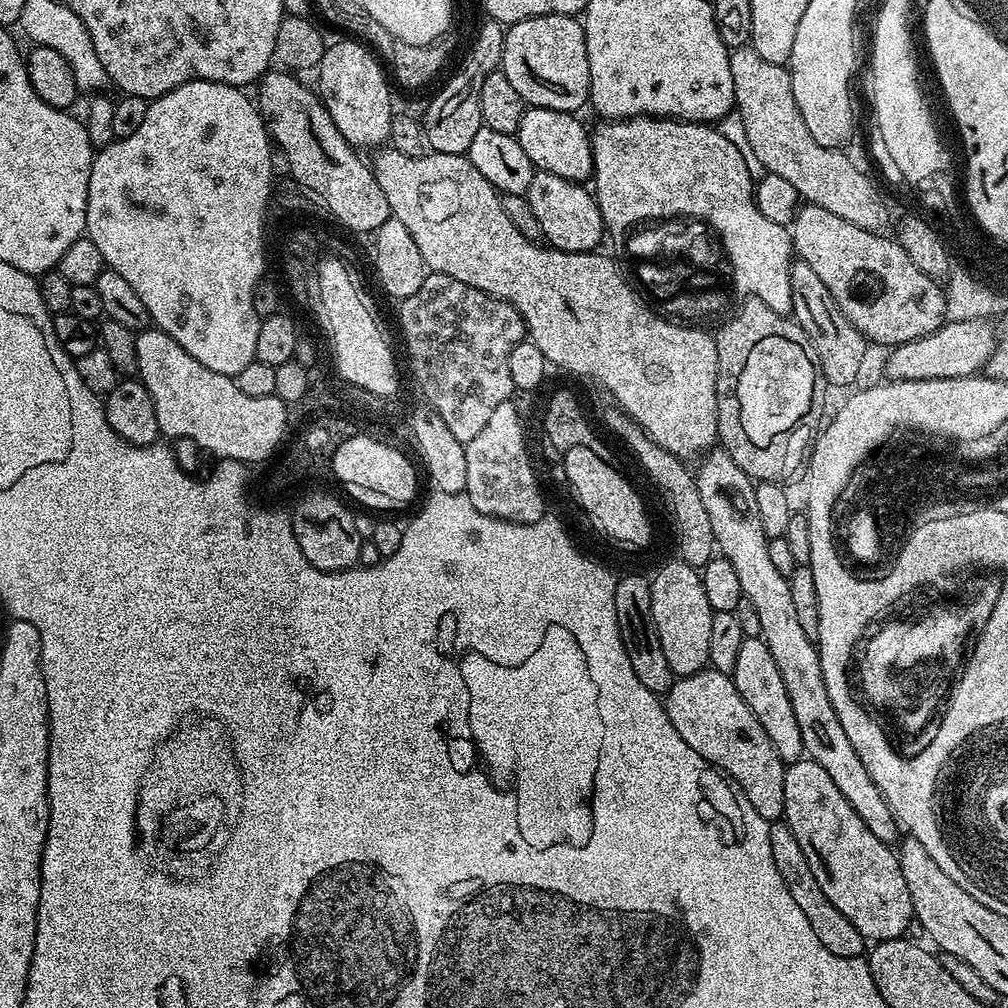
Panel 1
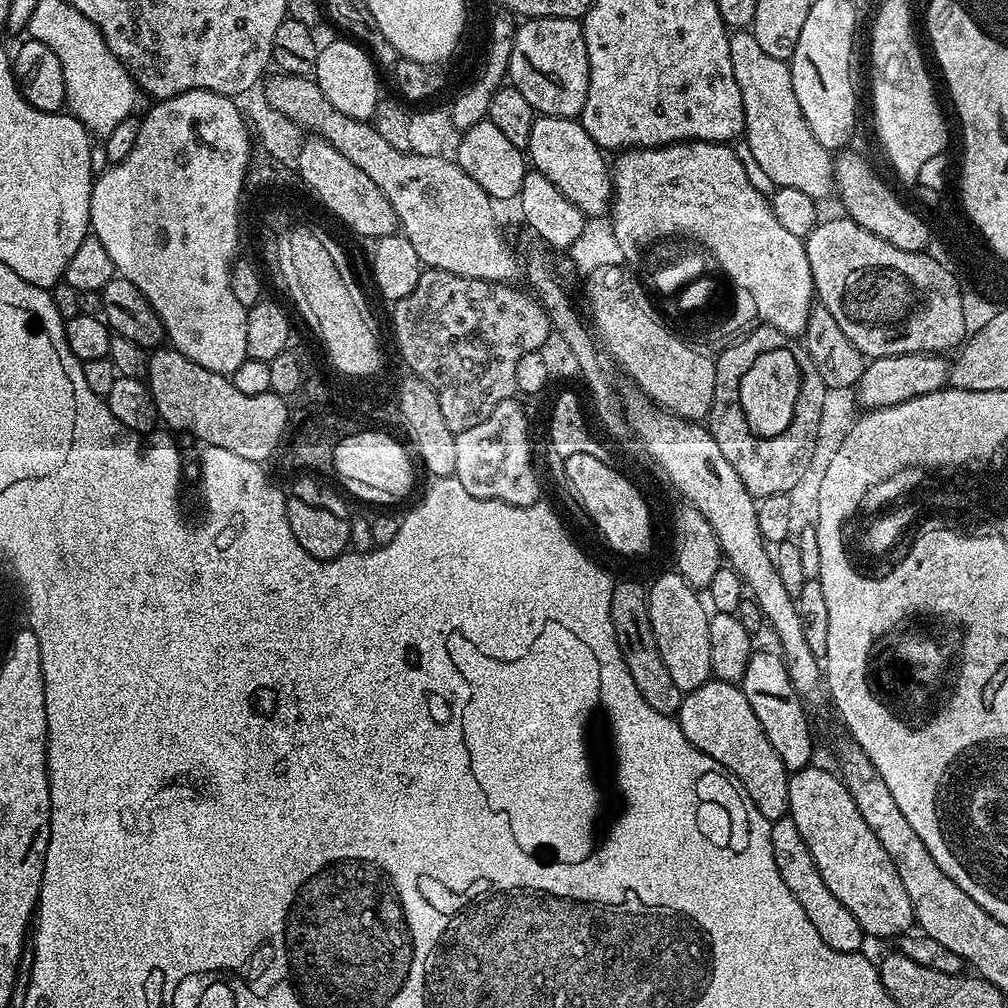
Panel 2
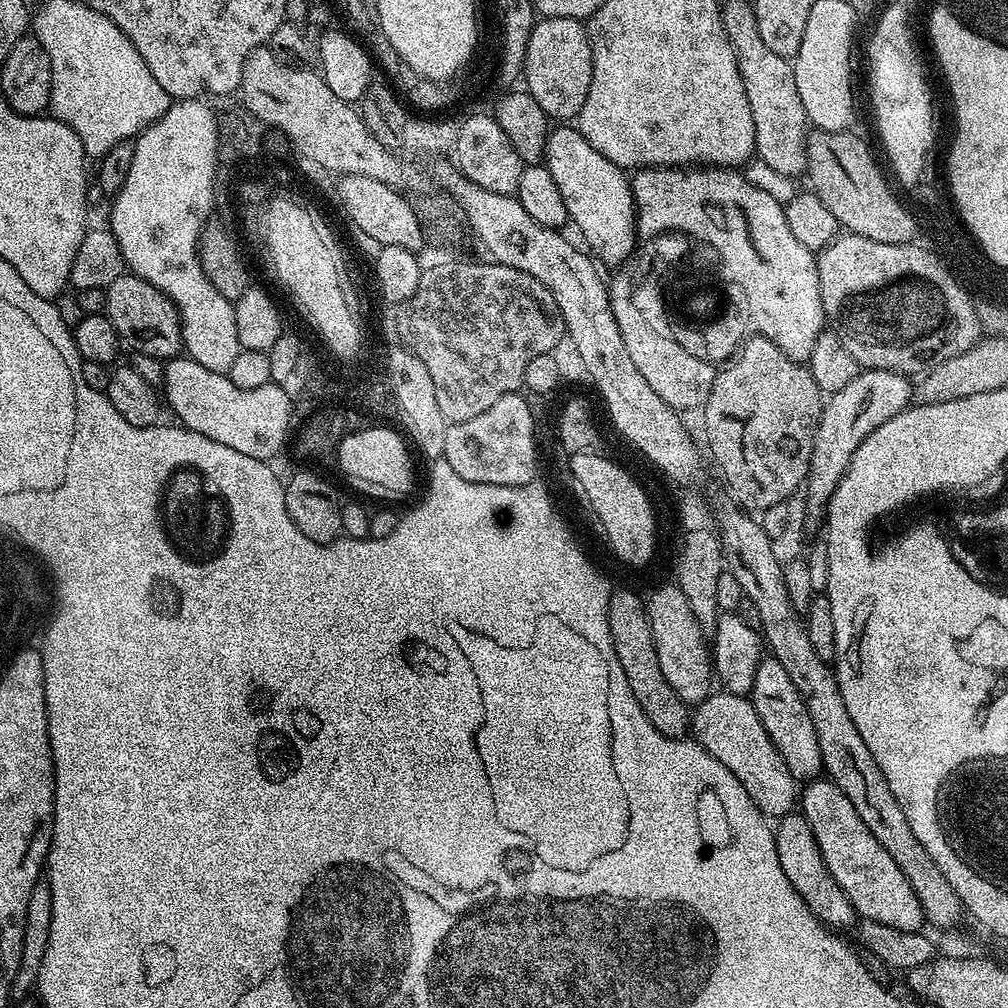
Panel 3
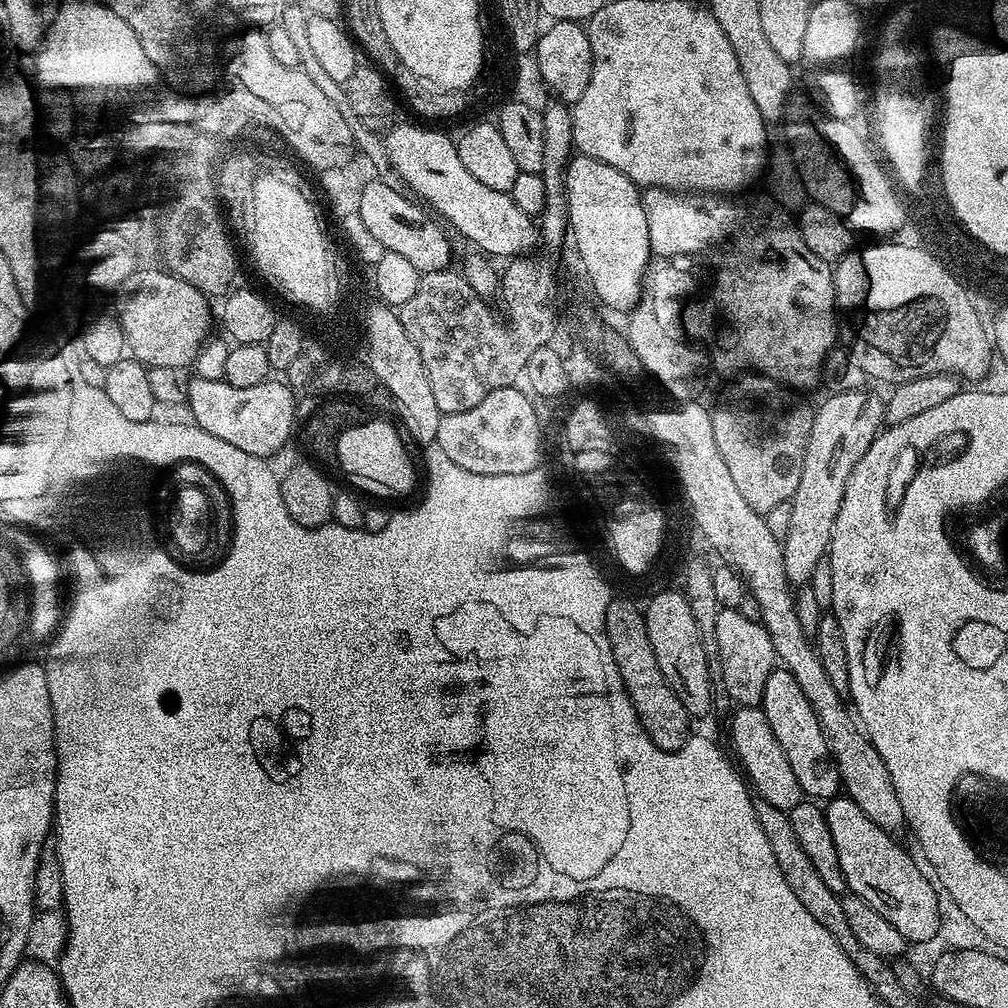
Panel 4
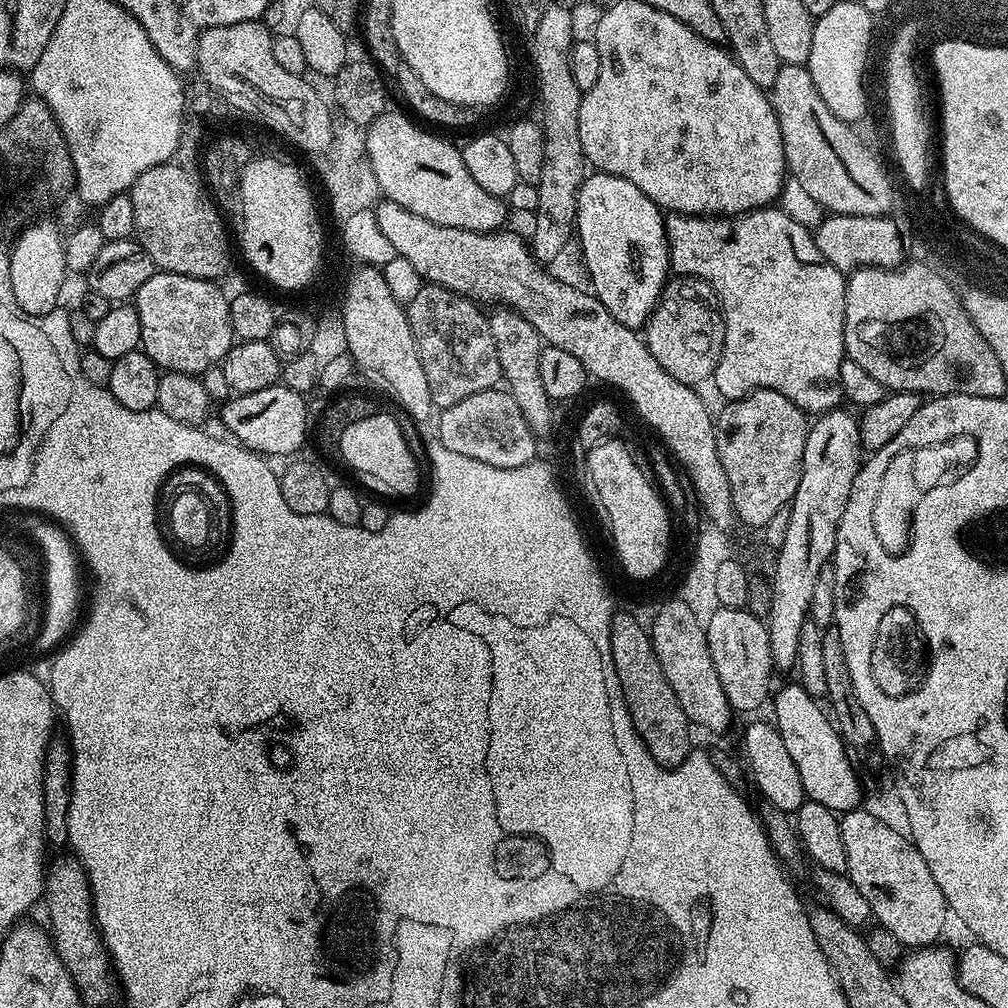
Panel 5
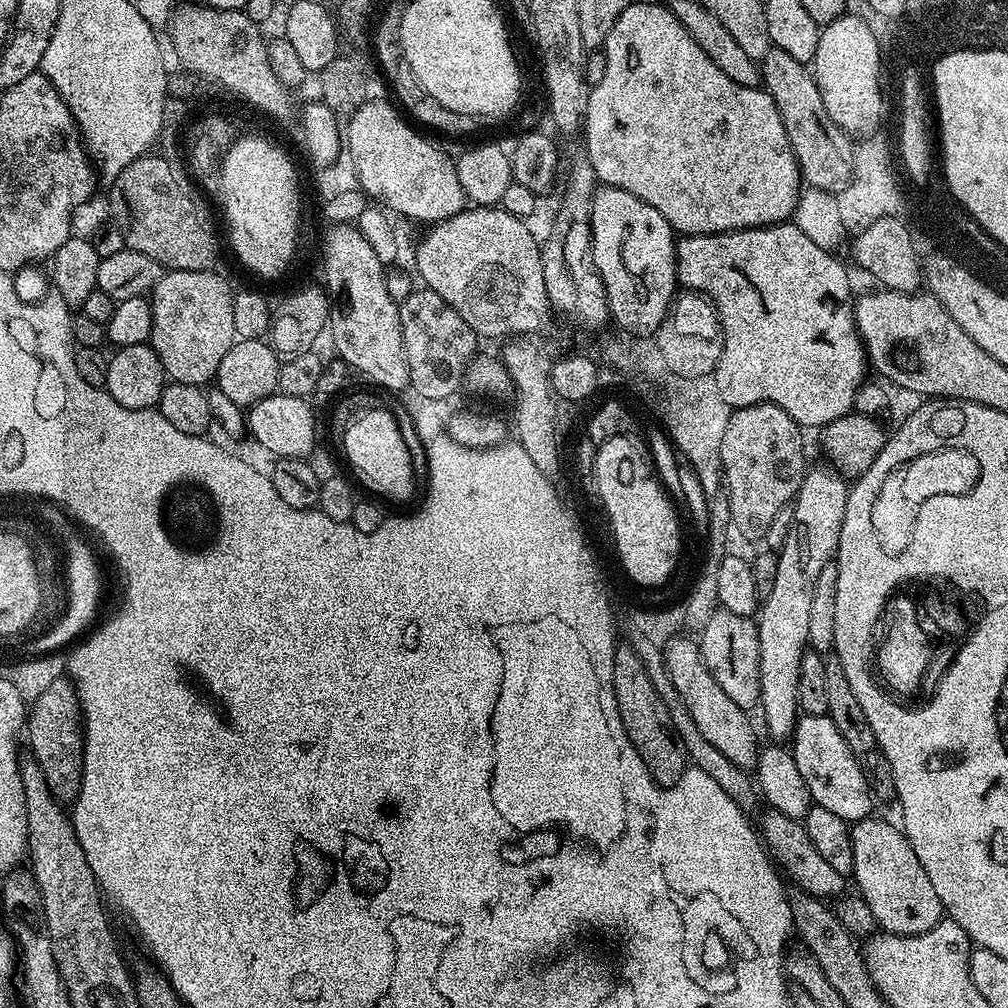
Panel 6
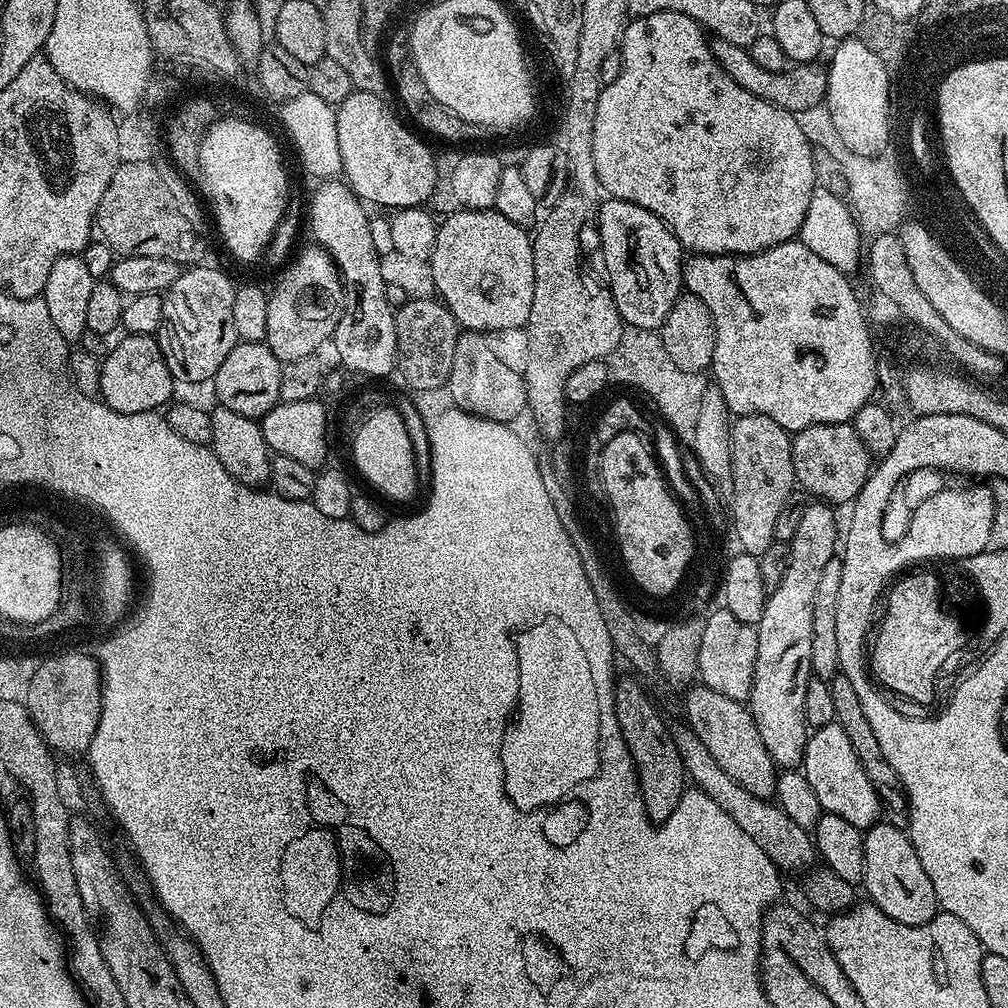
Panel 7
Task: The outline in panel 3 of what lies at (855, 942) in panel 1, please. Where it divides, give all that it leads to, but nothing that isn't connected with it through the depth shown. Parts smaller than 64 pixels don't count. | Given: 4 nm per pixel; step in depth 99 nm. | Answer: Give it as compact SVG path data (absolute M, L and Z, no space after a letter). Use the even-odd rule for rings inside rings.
M799 810L787 812L785 816L779 817L775 821L774 831L776 833L776 849L778 850L778 862L782 862L782 871L786 873L786 878L790 878L790 886L798 890L802 902L815 916L820 919L830 930L840 930L836 928L848 928L857 923L858 917L850 898L846 898L846 890L834 882L834 874L826 868L826 862L822 858L822 850L818 848L818 842L814 838L814 830L810 830L810 822L806 822L804 813Z

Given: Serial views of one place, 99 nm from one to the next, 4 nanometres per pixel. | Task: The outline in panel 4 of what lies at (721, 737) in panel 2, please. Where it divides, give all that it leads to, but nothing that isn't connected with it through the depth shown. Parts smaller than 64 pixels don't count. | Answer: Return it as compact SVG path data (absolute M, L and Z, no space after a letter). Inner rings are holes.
M759 706L737 707L730 716L730 722L732 725L728 728L728 736L732 739L731 751L734 756L736 751L735 759L747 783L754 789L755 795L770 802L771 806L781 809L787 810L798 806L802 798L798 778L794 778L794 769L790 766L790 762L786 762L786 754L782 750L782 745L778 743L778 738L774 738L774 730L770 730L770 722L766 722L764 709Z

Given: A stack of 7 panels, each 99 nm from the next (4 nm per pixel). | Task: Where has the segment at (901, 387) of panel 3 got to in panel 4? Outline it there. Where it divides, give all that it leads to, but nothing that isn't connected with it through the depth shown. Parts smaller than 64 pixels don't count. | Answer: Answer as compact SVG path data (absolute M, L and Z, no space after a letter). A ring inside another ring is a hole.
M836 390L829 400L815 409L810 426L810 442L806 442L806 458L802 462L802 478L792 495L790 526L782 542L786 578L789 585L804 586L811 581L814 566L825 560L832 545L834 518L846 494L846 482L854 474L854 466L870 450L878 433L885 427L884 400L869 390L846 392Z

